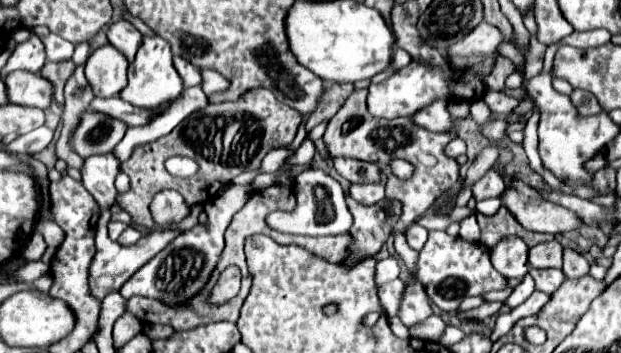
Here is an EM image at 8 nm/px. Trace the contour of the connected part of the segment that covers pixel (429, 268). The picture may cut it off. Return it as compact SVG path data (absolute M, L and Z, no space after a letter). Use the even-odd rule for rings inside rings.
M443 230L429 232L429 240L419 252L419 274L417 278L425 284L425 292L433 304L441 310L457 310L467 296L481 296L491 290L505 288L505 276L501 276L491 260L485 244L471 244L459 236L449 236Z

